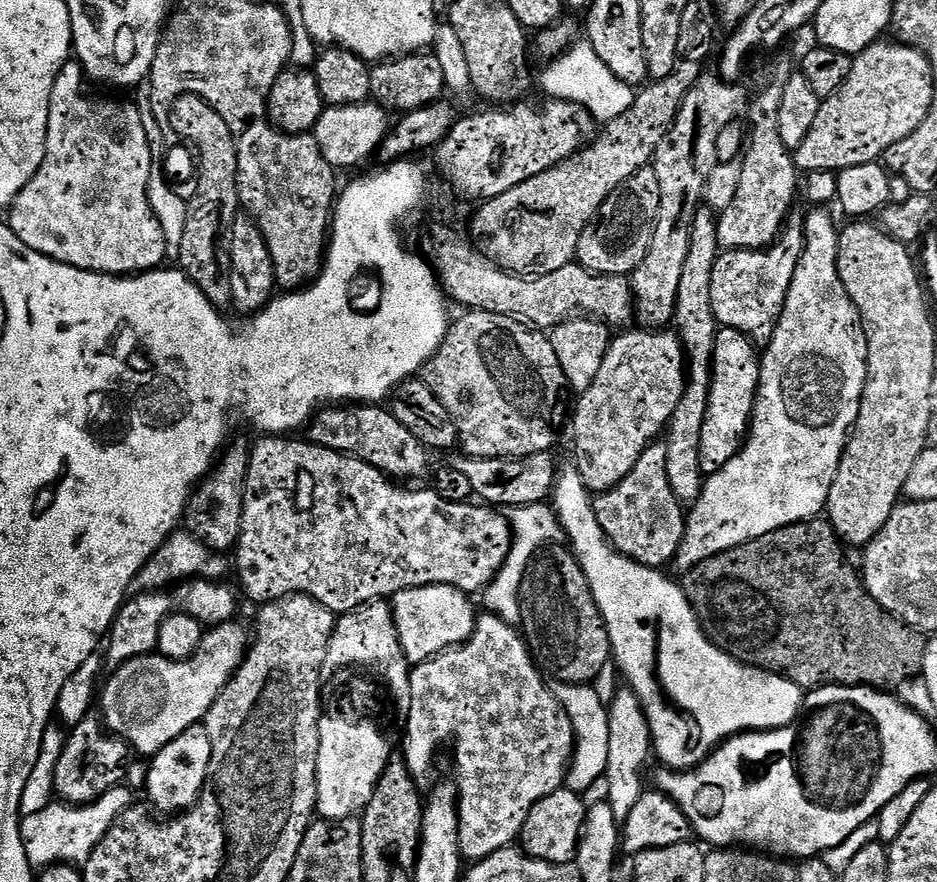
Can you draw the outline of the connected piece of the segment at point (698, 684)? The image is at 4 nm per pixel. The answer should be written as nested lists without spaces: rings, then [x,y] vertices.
[[[568,466],[565,472],[563,469],[556,477],[554,509],[563,535],[590,582],[604,625],[608,627],[614,664],[624,671],[627,687],[635,692],[644,707],[644,716],[652,731],[652,746],[655,755],[660,755],[666,763],[663,765],[672,770],[691,770],[707,760],[724,741],[742,732],[766,732],[770,728],[787,728],[797,723],[796,715],[801,715],[804,707],[805,693],[801,688],[785,676],[775,676],[735,660],[710,639],[677,581],[675,584],[670,577],[663,576],[663,571],[648,568],[618,552],[606,538],[602,526],[598,526],[593,497],[574,466]]]

